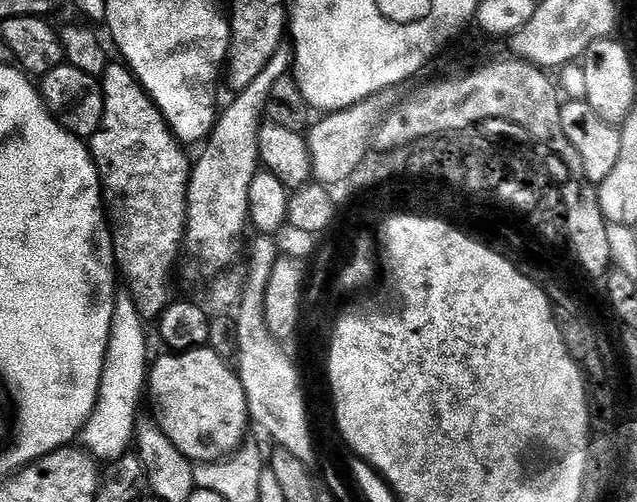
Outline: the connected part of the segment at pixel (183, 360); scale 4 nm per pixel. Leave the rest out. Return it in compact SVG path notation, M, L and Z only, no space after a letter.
M210 346L166 355L149 368L149 400L151 398L155 403L155 420L162 435L192 462L222 461L230 457L244 443L249 425L247 395L239 381L239 372L231 369L232 365L221 359Z

